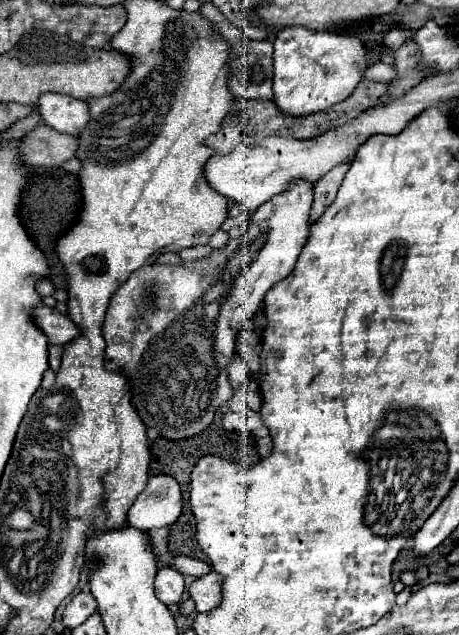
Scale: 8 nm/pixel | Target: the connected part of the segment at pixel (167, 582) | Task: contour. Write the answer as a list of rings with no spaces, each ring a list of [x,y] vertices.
[[[162,568],[156,574],[156,596],[162,604],[172,606],[182,600],[184,576],[174,568]]]

